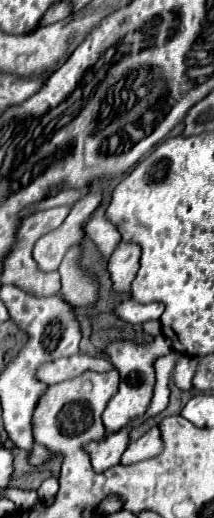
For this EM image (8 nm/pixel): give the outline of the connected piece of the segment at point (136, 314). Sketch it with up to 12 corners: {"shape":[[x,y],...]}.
{"shape":[[125,298],[113,314],[129,324],[159,320],[161,302],[141,304]]}

